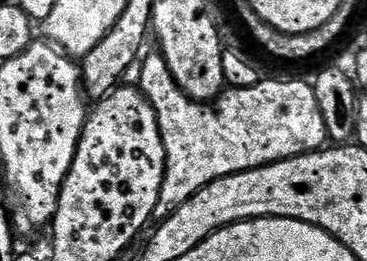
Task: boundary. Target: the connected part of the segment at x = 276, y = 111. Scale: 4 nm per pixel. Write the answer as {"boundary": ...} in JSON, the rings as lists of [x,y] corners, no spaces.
{"boundary":[[[165,54],[148,55],[140,63],[140,90],[156,113],[166,150],[166,176],[154,210],[155,220],[167,219],[188,197],[220,177],[320,151],[327,146],[324,117],[314,88],[307,80],[305,83],[302,79],[266,77],[255,87],[223,90],[211,105],[183,93],[166,63]]]}

